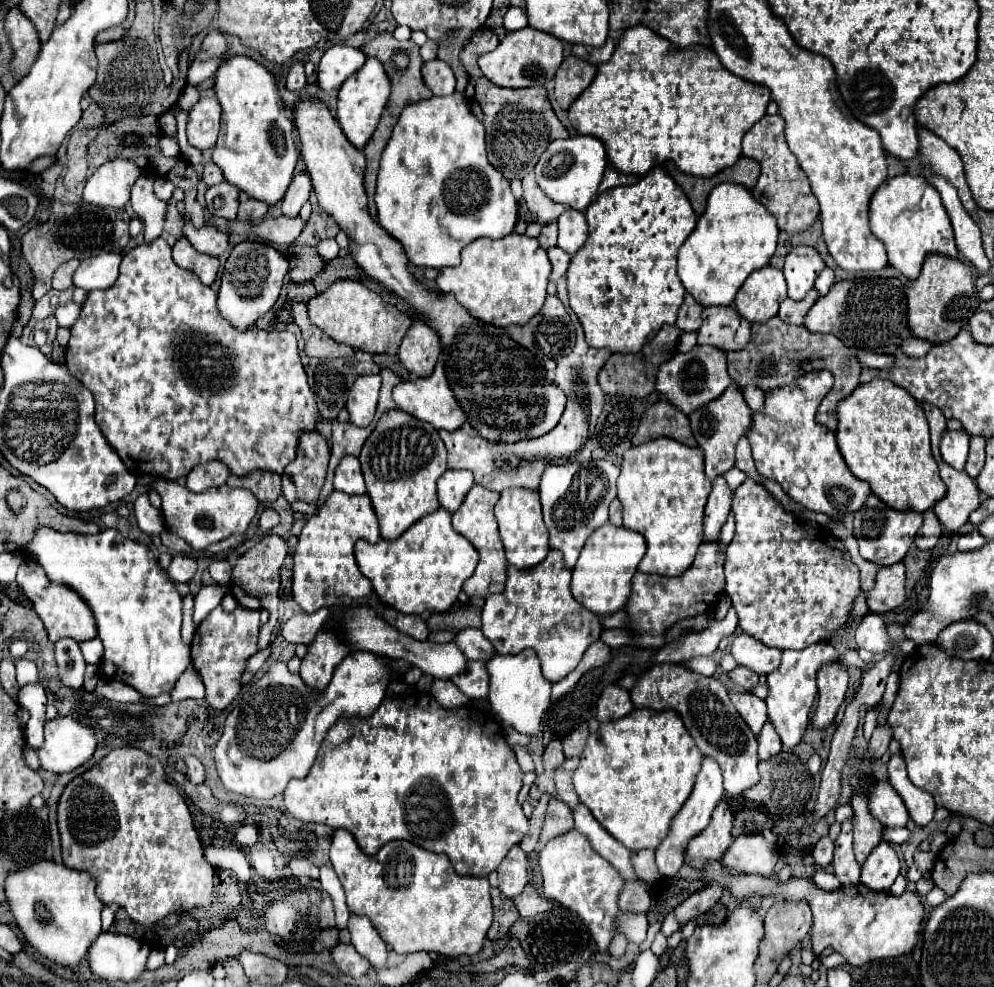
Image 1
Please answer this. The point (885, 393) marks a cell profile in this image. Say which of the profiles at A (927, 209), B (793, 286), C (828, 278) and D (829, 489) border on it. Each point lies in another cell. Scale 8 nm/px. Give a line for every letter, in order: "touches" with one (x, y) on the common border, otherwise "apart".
A: apart
B: apart
C: apart
D: touches (848, 466)

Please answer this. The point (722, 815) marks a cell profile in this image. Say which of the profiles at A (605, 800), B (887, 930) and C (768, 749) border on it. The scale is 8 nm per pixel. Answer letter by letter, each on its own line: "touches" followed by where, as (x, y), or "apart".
A: apart
B: touches (710, 862)
C: apart

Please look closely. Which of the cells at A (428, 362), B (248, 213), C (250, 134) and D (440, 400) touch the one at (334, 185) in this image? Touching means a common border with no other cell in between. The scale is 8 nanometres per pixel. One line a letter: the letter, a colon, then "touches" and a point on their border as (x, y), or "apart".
A: touches (438, 335)
B: apart
C: touches (295, 134)
D: touches (454, 390)

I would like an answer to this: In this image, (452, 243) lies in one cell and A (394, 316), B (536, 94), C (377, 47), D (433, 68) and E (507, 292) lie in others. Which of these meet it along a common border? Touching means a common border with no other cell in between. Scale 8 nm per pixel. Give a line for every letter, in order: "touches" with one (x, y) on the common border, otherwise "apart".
A: apart
B: touches (484, 139)
C: touches (418, 100)
D: touches (443, 96)
E: touches (473, 241)

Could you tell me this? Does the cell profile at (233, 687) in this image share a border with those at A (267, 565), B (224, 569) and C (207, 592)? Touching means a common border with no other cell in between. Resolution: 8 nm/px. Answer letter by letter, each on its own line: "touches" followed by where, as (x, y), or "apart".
A: touches (258, 637)
B: apart
C: touches (208, 614)

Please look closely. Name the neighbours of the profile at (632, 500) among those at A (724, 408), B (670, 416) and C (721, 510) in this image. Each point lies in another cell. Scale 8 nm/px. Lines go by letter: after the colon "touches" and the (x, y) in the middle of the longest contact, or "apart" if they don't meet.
A: touches (703, 464)
B: touches (666, 437)
C: touches (704, 510)

